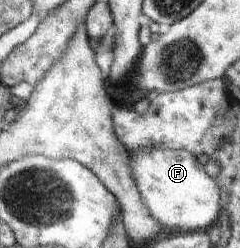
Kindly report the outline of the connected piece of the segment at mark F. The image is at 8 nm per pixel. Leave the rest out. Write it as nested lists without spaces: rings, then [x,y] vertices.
[[[129,148],[127,163],[151,217],[167,231],[197,232],[209,230],[218,220],[220,191],[197,158],[184,149]]]

